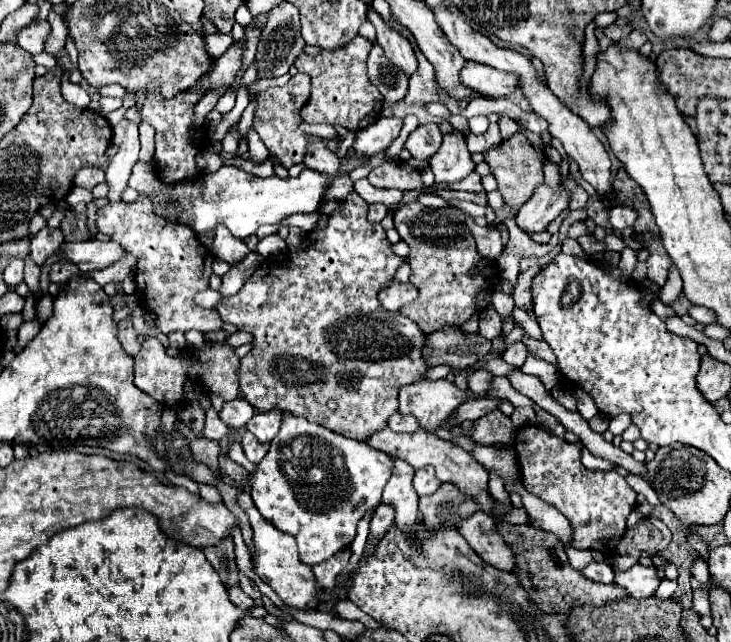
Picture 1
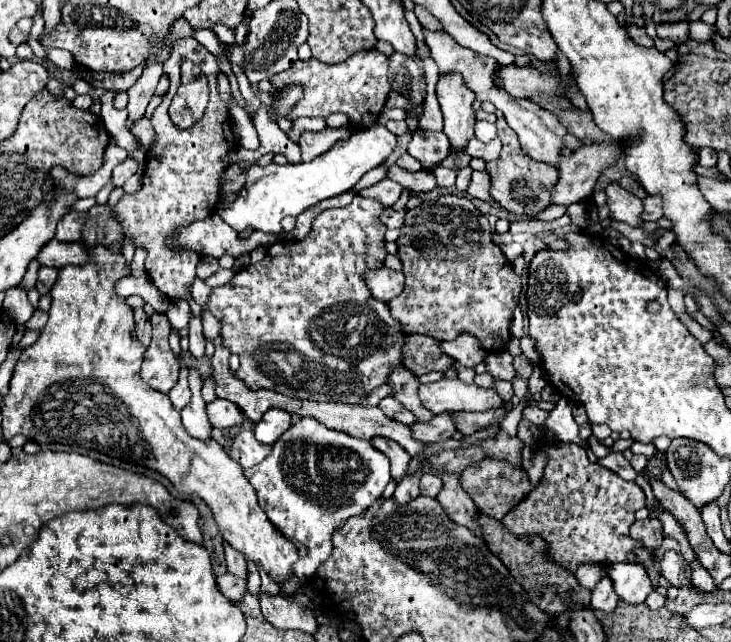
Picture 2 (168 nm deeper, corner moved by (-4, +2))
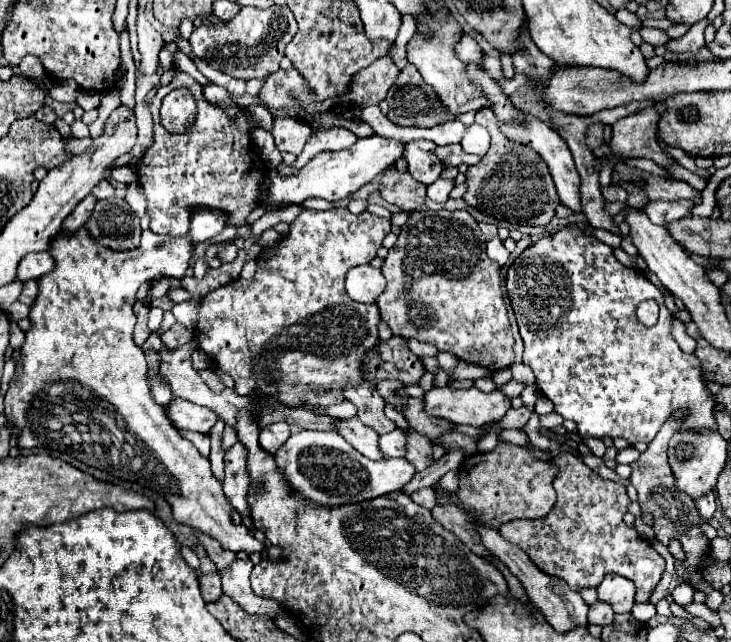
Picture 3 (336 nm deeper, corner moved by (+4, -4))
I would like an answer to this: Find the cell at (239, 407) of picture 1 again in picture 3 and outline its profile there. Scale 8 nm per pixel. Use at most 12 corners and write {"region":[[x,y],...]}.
{"region":[[183,398],[169,402],[167,416],[179,430],[207,434],[217,414]]}

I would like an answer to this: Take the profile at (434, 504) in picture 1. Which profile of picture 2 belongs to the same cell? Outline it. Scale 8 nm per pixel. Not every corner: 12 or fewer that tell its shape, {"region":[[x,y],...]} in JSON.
{"region":[[483,458],[465,468],[463,490],[479,512],[503,516],[529,494],[523,468]]}

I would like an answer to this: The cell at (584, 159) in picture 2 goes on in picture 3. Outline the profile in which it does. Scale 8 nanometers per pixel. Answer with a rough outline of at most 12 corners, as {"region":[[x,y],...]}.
{"region":[[647,106],[615,122],[621,158],[675,164],[657,142],[659,112]]}

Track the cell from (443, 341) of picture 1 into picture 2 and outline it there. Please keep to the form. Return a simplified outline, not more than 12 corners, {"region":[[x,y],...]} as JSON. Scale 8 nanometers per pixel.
{"region":[[407,336],[403,364],[421,376],[455,360],[431,336]]}

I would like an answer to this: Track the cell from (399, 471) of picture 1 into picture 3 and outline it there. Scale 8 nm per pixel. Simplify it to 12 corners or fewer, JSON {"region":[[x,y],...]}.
{"region":[[357,416],[333,428],[363,456],[379,454],[379,434]]}

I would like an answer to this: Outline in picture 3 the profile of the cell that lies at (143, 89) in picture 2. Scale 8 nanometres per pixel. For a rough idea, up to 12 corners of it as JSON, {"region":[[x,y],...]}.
{"region":[[137,10],[141,68],[137,76],[155,74],[161,34]]}

